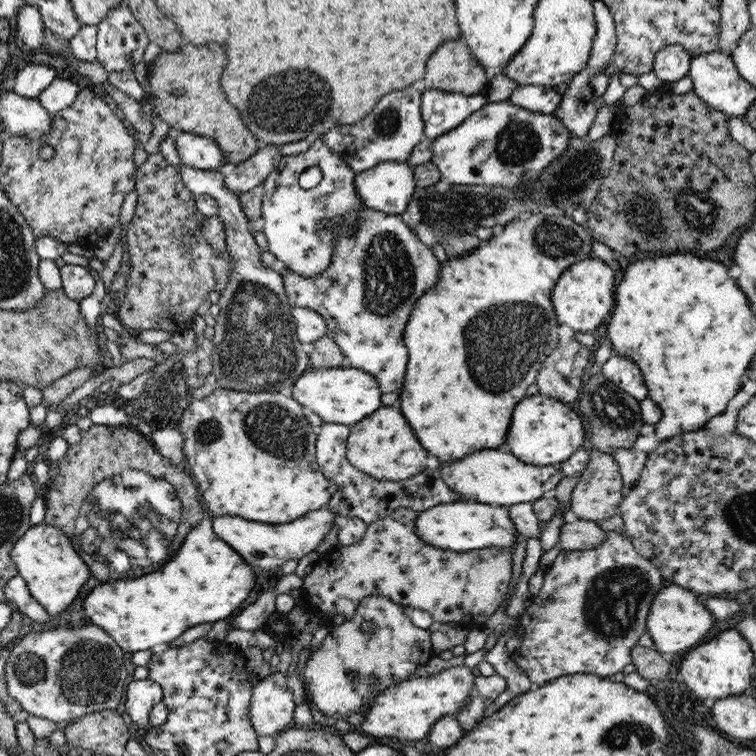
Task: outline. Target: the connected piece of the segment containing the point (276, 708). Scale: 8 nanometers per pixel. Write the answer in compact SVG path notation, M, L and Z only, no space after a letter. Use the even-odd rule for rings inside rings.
M270 673L252 687L248 712L256 736L277 736L291 727L295 705L284 676Z

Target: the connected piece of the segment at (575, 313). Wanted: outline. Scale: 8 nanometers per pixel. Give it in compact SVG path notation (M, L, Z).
M588 257L569 266L561 272L551 289L551 304L557 324L570 328L569 334L595 332L614 306L611 268L596 257Z

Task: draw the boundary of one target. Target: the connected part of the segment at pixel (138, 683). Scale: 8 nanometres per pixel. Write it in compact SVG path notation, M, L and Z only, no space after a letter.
M129 680L125 692L125 714L129 715L131 722L146 732L150 730L147 716L151 708L162 700L162 691L157 682L153 680Z

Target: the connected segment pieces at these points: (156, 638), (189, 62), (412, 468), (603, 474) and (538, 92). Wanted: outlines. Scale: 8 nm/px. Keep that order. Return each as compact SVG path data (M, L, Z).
M207 510L204 511L204 515L191 530L189 530L189 534L185 536L185 540L183 540L183 544L181 544L181 548L179 548L179 552L169 560L169 568L167 568L167 564L163 564L157 572L151 572L151 574L147 574L147 576L141 576L141 578L133 578L133 580L117 580L117 582L111 582L111 584L103 584L103 586L97 586L97 588L93 588L91 592L89 592L89 596L83 600L83 612L85 612L85 616L93 622L95 626L101 628L101 630L105 631L111 638L113 638L113 642L118 644L118 647L121 649L121 652L137 652L137 650L147 650L147 649L158 649L160 647L164 647L168 642L175 640L181 633L185 632L188 628L195 626L197 624L201 624L203 622L215 622L217 620L226 620L228 619L232 610L235 610L245 598L247 598L247 594L251 592L251 589L254 588L255 584L255 571L253 571L253 567L251 565L243 562L243 559L239 557L237 552L233 552L223 540L219 540L215 533L212 531L212 517Z
M209 42L205 46L187 44L174 53L161 50L148 66L146 82L153 94L149 100L173 134L183 131L213 140L223 154L226 167L257 152L258 140L243 124L238 110L225 100L219 86L219 76L225 66L223 48Z
M381 405L375 412L350 426L345 442L349 464L378 481L400 481L425 468L427 452L419 446L400 409L395 407Z
M590 450L590 459L587 467L583 469L577 479L570 497L570 510L578 519L586 521L606 520L618 512L619 503L622 501L623 483L618 471L618 466L612 455L603 451Z
M517 85L505 100L531 112L552 114L561 102L561 95L551 87Z

